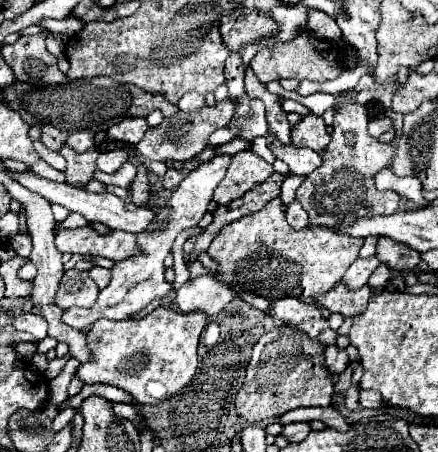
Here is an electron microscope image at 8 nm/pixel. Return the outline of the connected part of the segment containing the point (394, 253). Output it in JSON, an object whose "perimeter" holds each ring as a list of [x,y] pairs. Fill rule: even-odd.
{"perimeter":[[[385,237],[379,239],[377,257],[381,259],[381,263],[385,263],[397,271],[411,271],[421,261],[421,255],[417,251],[413,251],[407,245],[397,243],[393,239],[385,239]]]}

